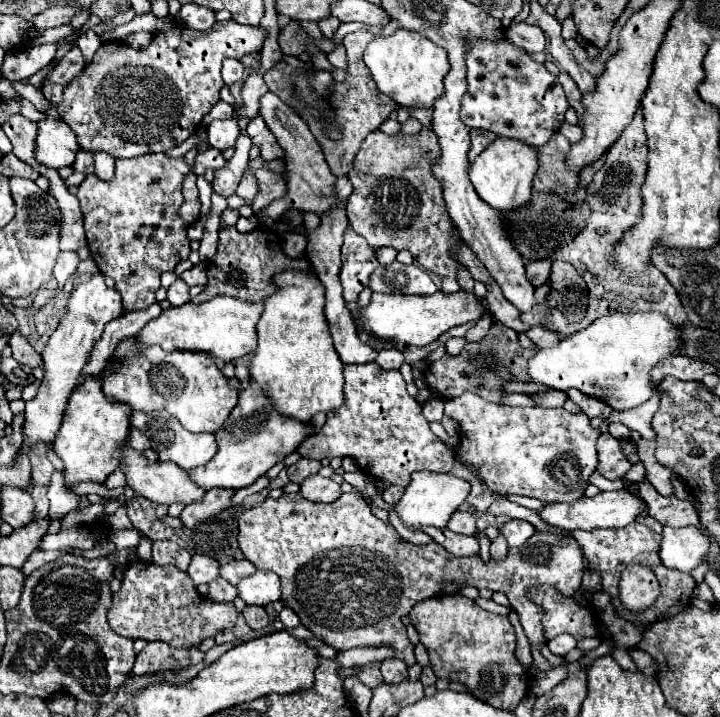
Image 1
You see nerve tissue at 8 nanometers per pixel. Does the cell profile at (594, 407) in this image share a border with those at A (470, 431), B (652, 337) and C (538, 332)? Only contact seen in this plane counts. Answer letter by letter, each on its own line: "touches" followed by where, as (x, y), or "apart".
A: touches (585, 413)
B: touches (593, 396)
C: apart

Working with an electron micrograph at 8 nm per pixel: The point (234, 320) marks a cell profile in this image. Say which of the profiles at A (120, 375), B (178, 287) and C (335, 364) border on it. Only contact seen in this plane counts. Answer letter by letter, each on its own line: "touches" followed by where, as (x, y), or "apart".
A: touches (174, 349)
B: touches (181, 305)
C: touches (256, 326)

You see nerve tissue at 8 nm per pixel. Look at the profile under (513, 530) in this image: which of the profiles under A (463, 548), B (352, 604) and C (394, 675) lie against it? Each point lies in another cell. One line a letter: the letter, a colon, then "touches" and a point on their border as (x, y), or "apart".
A: apart
B: touches (523, 543)
C: apart

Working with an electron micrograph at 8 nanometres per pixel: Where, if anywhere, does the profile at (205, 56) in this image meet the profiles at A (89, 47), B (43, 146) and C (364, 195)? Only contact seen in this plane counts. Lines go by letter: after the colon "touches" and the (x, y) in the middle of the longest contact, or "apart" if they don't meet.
A: touches (94, 55)
B: touches (72, 131)
C: apart

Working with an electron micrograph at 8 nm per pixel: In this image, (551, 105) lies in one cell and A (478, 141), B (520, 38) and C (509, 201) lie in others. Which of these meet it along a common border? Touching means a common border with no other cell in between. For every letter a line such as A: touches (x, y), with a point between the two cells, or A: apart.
A: touches (486, 130)
B: touches (519, 47)
C: touches (517, 139)

